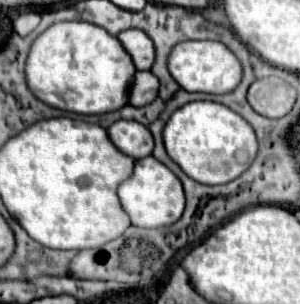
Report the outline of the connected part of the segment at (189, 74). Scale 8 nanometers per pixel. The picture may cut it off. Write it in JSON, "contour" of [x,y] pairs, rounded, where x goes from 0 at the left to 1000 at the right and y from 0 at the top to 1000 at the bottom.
{"contour":[[[617,135],[577,155],[563,181],[563,240],[617,299],[670,299],[703,313],[770,306],[810,253],[810,220],[797,194],[763,168],[750,141],[730,135]]]}

